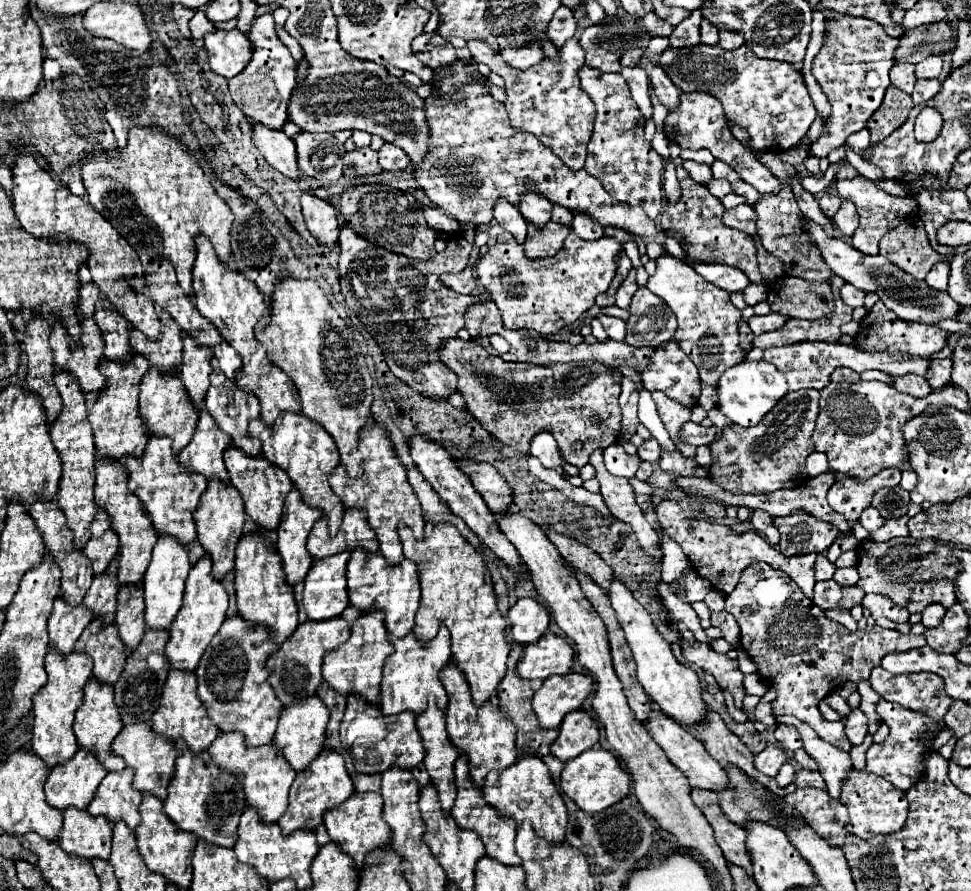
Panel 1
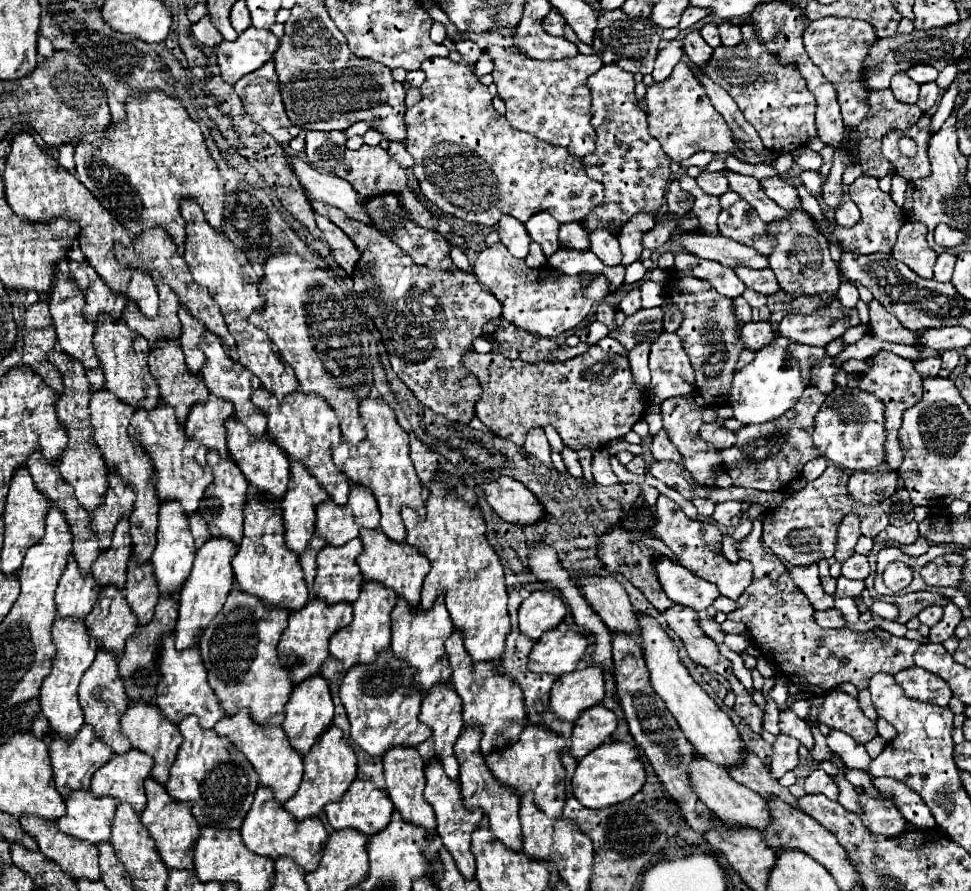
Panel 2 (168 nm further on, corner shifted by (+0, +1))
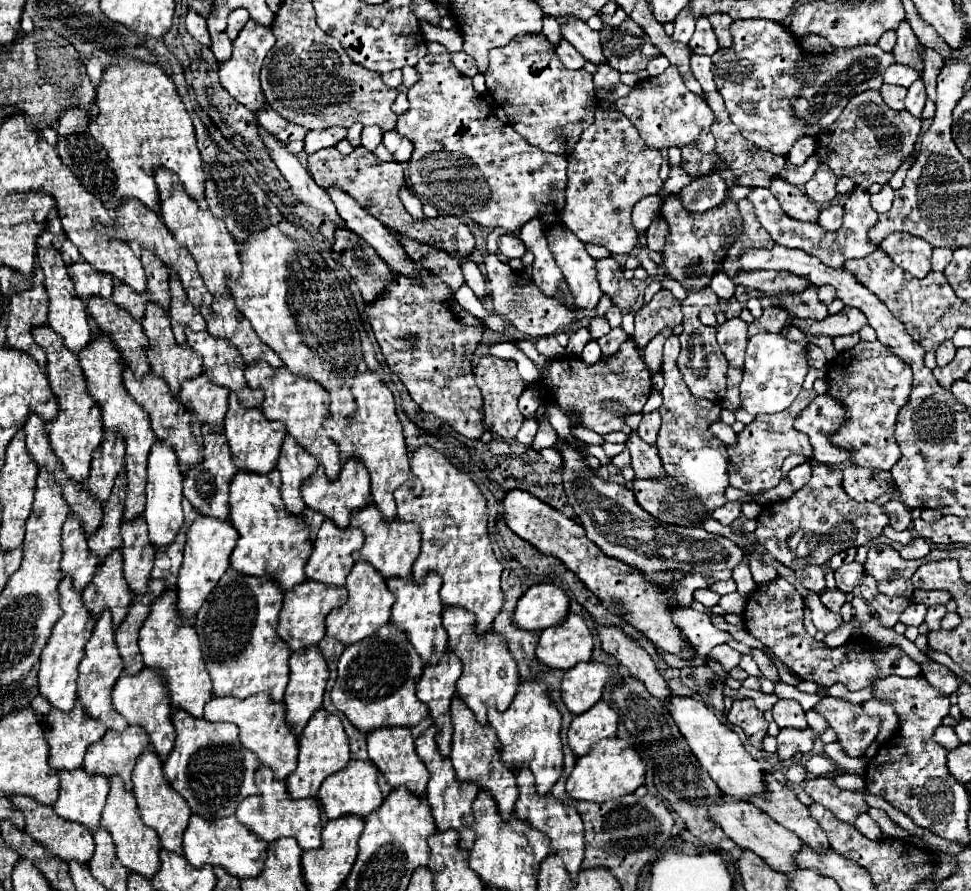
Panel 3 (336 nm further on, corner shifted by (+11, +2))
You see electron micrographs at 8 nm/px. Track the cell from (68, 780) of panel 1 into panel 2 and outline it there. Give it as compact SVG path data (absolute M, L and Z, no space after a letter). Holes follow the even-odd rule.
M84 723L82 729L78 731L78 735L74 735L72 739L52 737L50 739L50 757L52 757L56 789L62 797L66 797L78 789L90 789L90 779L92 779L94 771L100 769L112 757L112 749L104 741L96 739L96 733L92 731L92 727L88 727Z

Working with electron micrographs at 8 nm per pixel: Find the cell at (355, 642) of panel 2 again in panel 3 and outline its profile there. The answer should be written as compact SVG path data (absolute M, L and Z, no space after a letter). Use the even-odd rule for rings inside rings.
M355 562L351 574L347 576L345 588L349 590L349 600L341 610L333 610L327 616L327 634L339 640L343 646L353 646L369 638L389 622L393 594L387 590L385 580L381 580L381 574L377 574L377 570L373 570L373 566L369 566L367 562Z

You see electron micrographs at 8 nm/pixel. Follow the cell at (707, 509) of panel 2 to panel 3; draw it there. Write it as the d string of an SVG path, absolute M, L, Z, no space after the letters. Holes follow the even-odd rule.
M673 334L667 338L663 347L662 372L665 385L661 390L663 402L659 408L661 414L661 430L657 436L657 450L663 460L663 468L669 476L673 476L681 486L693 490L699 496L699 502L705 506L707 512L713 512L721 504L725 504L725 488L729 486L727 480L727 468L729 458L725 444L717 440L715 436L709 436L707 428L719 418L721 406L713 404L709 400L699 400L693 394L689 394L682 374L677 367L679 356L679 338Z

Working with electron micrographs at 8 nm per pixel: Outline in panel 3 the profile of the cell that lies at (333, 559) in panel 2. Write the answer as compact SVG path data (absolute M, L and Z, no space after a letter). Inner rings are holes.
M323 522L317 540L313 544L313 554L305 566L309 580L325 586L345 586L345 578L353 568L351 554L361 550L363 534L357 528L337 530L333 522Z

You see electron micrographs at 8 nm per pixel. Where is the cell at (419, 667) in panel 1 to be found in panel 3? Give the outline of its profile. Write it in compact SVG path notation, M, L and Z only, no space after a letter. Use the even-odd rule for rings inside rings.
M429 574L423 584L415 584L413 580L409 582L397 582L397 578L391 578L387 582L387 588L395 596L395 604L391 608L391 624L395 628L401 628L421 660L425 664L437 664L441 660L441 654L447 650L447 638L445 630L441 626L441 614L443 606L439 600L439 588L441 588L441 578L437 574Z

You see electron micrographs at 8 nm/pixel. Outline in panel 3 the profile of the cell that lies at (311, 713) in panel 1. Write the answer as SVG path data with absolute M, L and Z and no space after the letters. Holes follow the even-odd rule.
M313 646L313 650L309 650L309 654L291 654L289 668L291 668L291 674L289 674L289 684L285 690L285 700L283 700L285 712L287 712L285 720L287 720L289 728L293 730L293 734L299 736L303 732L305 724L309 722L309 718L323 704L323 694L325 694L325 684L327 684L329 672L327 672L327 662L321 656L321 652L317 650L317 646Z

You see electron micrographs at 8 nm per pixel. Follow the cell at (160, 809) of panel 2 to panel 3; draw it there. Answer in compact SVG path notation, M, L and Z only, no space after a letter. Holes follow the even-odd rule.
M145 748L145 752L141 754L141 758L137 760L137 766L133 770L133 796L137 800L137 814L149 828L153 828L157 832L159 844L165 852L183 854L181 838L183 838L183 830L187 828L191 810L189 810L187 802L169 786L169 782L165 782L161 768L163 768L163 764L157 762L157 754L153 754L153 750Z

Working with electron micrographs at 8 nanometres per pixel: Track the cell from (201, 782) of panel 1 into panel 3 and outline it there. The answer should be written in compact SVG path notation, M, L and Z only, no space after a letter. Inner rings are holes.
M173 710L171 720L175 726L175 746L163 764L163 774L169 780L169 786L187 800L193 814L199 814L205 820L227 818L245 796L257 794L253 782L255 770L259 768L257 758L237 742L237 726L189 718L189 714L181 714L181 710Z

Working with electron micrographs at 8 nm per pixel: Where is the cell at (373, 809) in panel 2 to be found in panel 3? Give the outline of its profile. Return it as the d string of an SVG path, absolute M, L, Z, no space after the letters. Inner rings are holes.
M351 760L341 772L325 778L325 782L319 788L319 800L329 820L337 820L341 816L359 816L359 818L369 816L383 802L381 790L377 786L377 768L371 762Z

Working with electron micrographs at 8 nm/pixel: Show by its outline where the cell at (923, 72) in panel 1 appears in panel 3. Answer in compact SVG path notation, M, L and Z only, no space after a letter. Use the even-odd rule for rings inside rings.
M893 64L889 66L889 70L883 74L883 82L887 84L899 84L899 86L909 86L913 84L921 74L917 70L913 70L911 66L903 66L903 64Z

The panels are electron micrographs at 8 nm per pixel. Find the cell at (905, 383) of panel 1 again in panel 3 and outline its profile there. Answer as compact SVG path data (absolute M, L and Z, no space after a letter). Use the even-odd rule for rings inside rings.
M861 340L855 348L841 352L835 360L827 364L827 384L829 396L845 400L849 410L849 420L837 434L833 442L841 448L855 450L853 464L863 468L891 470L899 460L899 446L895 442L895 418L899 408L909 400L911 394L911 370L897 356L889 354L881 342Z

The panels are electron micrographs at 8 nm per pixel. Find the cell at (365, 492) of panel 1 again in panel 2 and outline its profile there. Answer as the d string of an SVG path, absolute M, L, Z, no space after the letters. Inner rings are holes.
M366 397L360 403L360 415L366 427L366 437L362 443L352 445L342 439L338 447L334 447L332 457L336 467L354 483L364 485L372 489L372 493L378 499L378 507L382 513L380 527L382 531L396 543L406 541L406 527L400 517L402 507L412 507L416 513L424 515L424 501L422 501L422 483L414 471L412 459L410 459L410 445L408 445L408 433L398 425L394 409L380 397L370 399Z

